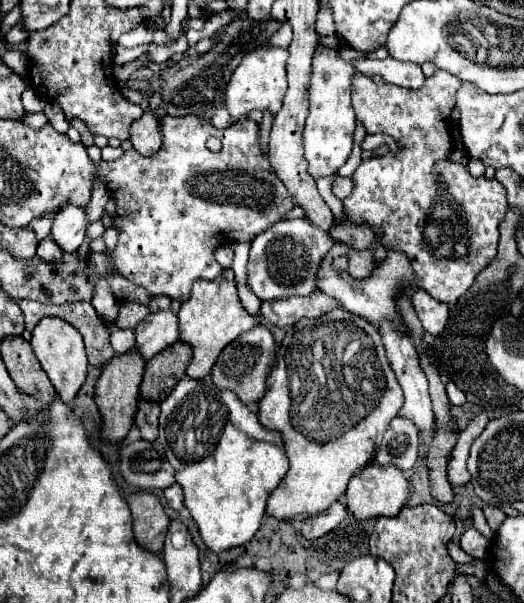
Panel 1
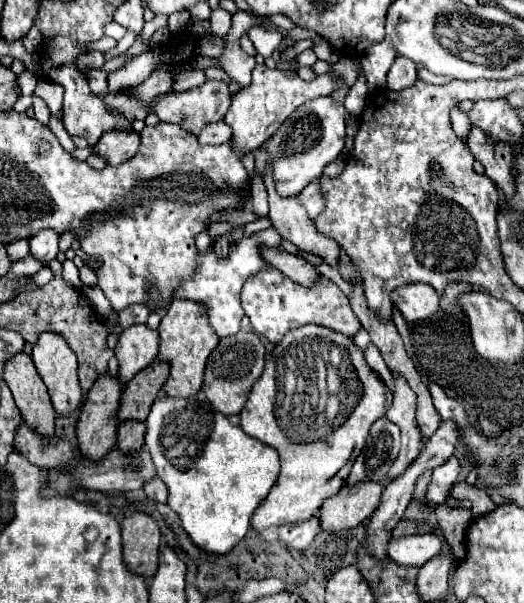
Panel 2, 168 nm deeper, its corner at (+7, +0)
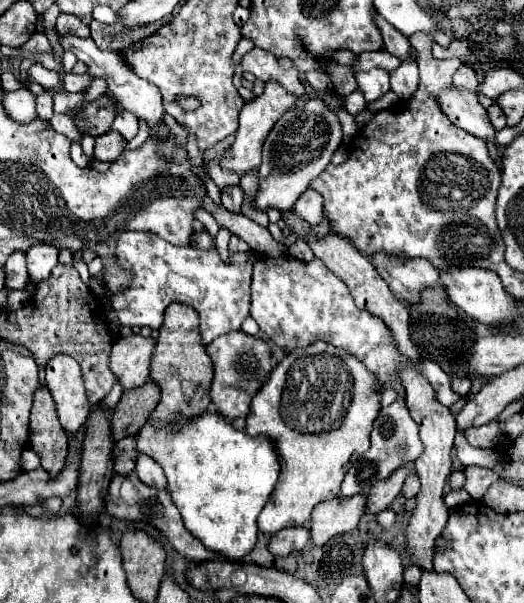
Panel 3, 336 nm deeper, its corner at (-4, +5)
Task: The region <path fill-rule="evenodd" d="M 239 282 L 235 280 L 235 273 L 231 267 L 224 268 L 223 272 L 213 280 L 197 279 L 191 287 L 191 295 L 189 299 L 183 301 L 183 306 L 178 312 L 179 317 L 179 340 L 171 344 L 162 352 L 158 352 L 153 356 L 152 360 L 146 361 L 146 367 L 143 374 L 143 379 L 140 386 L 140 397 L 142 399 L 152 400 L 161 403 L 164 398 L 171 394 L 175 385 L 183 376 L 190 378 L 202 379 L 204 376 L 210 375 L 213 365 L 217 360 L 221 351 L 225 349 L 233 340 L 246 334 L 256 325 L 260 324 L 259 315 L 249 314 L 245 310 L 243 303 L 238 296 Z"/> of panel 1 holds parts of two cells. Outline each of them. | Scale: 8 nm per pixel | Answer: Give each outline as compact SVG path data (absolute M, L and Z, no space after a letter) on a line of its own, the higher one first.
M231 267L213 280L197 279L191 287L189 299L183 301L178 312L179 340L189 344L193 349L193 359L187 366L186 376L202 379L210 375L213 365L221 351L233 340L246 334L260 324L259 315L249 314L238 296L239 282L235 280L235 273Z
M176 340L174 344L158 352L152 360L146 361L140 397L161 403L186 375L191 359L193 349L181 340Z

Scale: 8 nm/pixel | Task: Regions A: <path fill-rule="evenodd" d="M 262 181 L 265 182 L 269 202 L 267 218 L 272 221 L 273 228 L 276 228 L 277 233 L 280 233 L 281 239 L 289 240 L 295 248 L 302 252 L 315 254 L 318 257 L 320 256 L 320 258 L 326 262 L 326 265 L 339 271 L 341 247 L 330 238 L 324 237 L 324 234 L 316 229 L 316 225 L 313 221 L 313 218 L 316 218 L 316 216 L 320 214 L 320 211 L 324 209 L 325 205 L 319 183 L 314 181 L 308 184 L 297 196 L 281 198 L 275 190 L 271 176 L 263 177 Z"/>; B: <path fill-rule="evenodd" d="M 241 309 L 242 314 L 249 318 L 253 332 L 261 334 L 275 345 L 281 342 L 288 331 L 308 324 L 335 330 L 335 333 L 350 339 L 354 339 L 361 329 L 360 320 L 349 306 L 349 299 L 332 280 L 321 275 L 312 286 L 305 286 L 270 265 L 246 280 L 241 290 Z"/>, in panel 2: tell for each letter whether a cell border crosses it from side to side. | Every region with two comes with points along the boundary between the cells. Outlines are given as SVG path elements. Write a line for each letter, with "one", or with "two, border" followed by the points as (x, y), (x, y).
A: two, border (297, 196), (296, 199), (312, 219)
B: one

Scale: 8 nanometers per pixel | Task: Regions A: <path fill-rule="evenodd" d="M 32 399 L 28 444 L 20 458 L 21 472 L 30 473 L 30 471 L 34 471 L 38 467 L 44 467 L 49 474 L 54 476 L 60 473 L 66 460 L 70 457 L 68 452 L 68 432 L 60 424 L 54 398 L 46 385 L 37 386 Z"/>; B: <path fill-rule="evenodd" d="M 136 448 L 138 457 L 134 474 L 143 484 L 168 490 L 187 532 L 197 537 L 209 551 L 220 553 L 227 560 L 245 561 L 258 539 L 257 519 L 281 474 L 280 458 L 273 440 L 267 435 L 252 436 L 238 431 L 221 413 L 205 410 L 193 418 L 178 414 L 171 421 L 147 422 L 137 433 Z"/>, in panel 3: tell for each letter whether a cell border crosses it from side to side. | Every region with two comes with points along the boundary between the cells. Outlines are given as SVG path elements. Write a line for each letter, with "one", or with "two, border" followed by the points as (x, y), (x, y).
A: two, border (27, 447), (38, 455), (41, 466)
B: two, border (138, 453), (145, 453), (160, 466), (166, 479), (167, 489)

